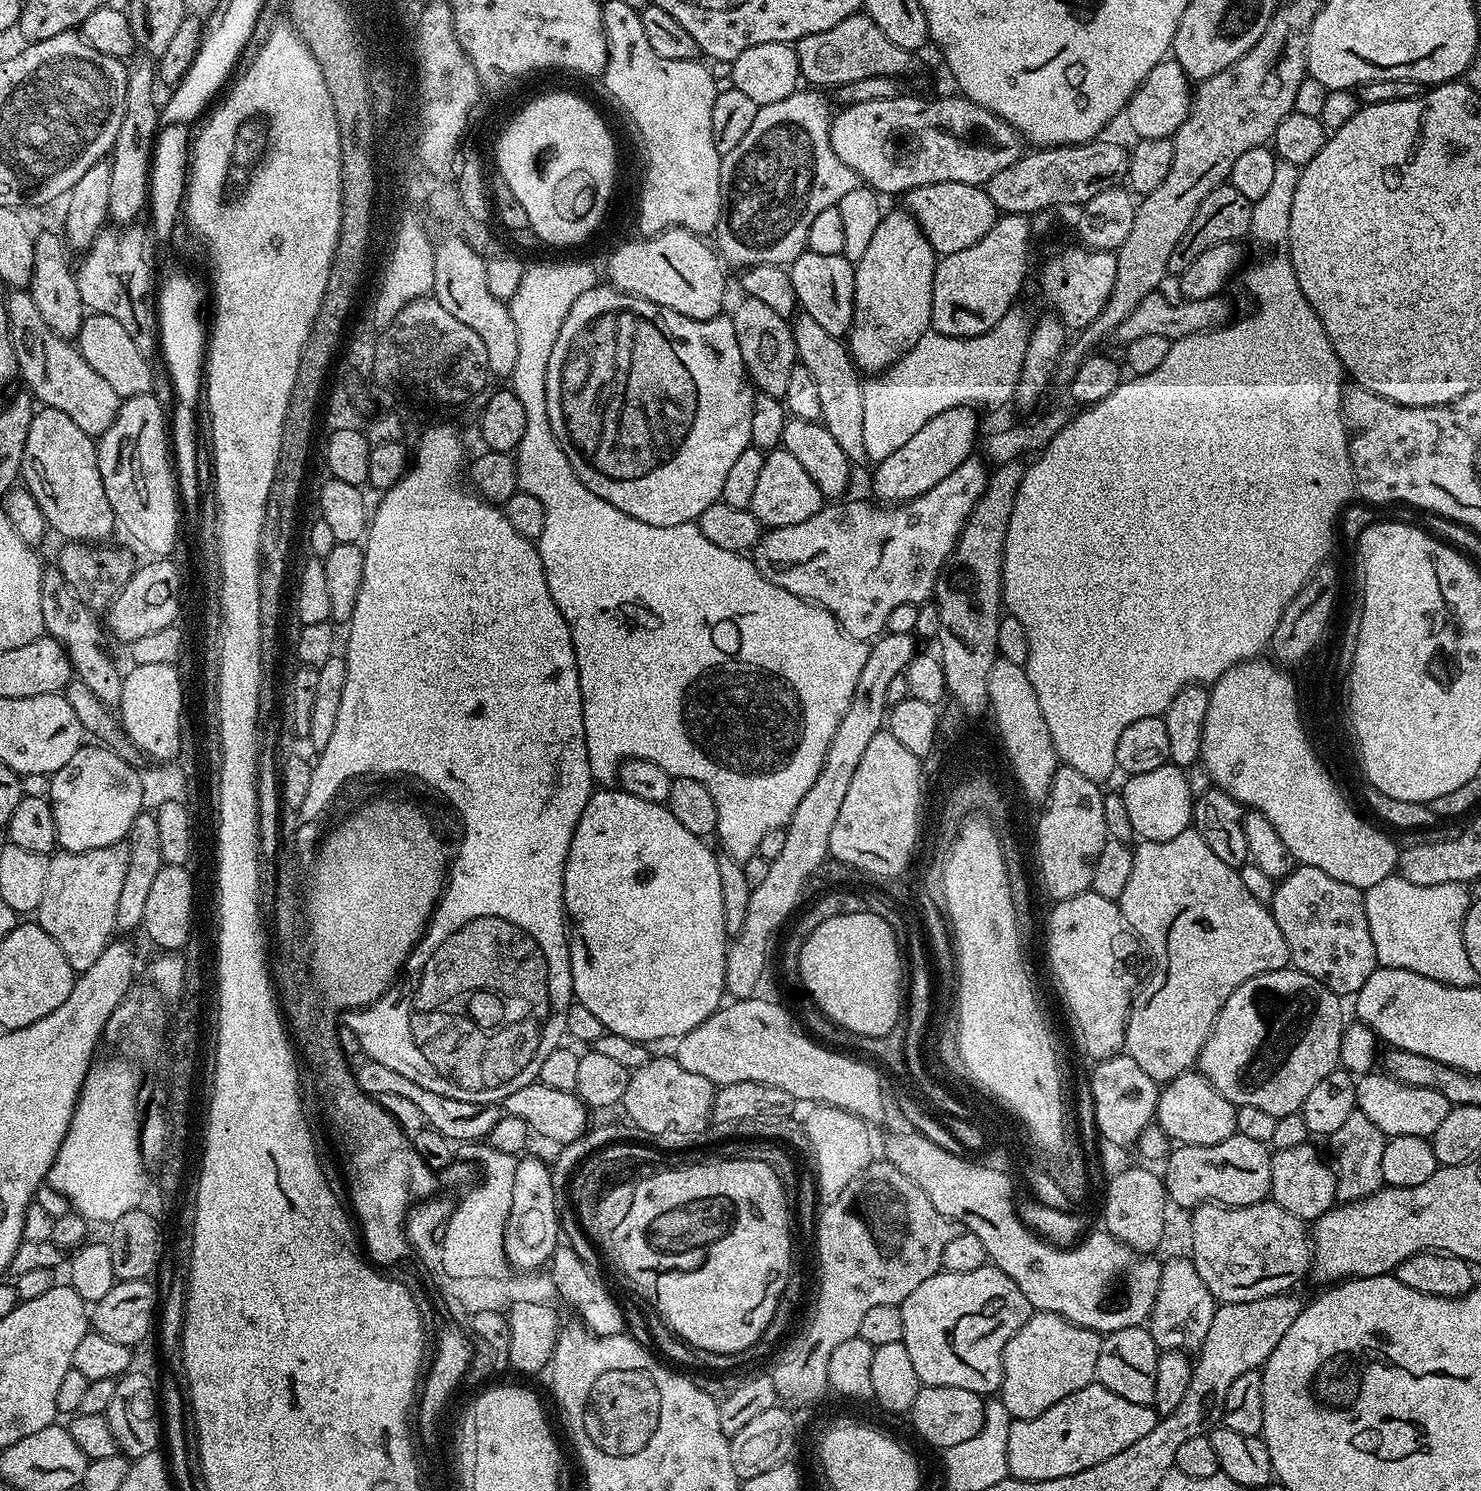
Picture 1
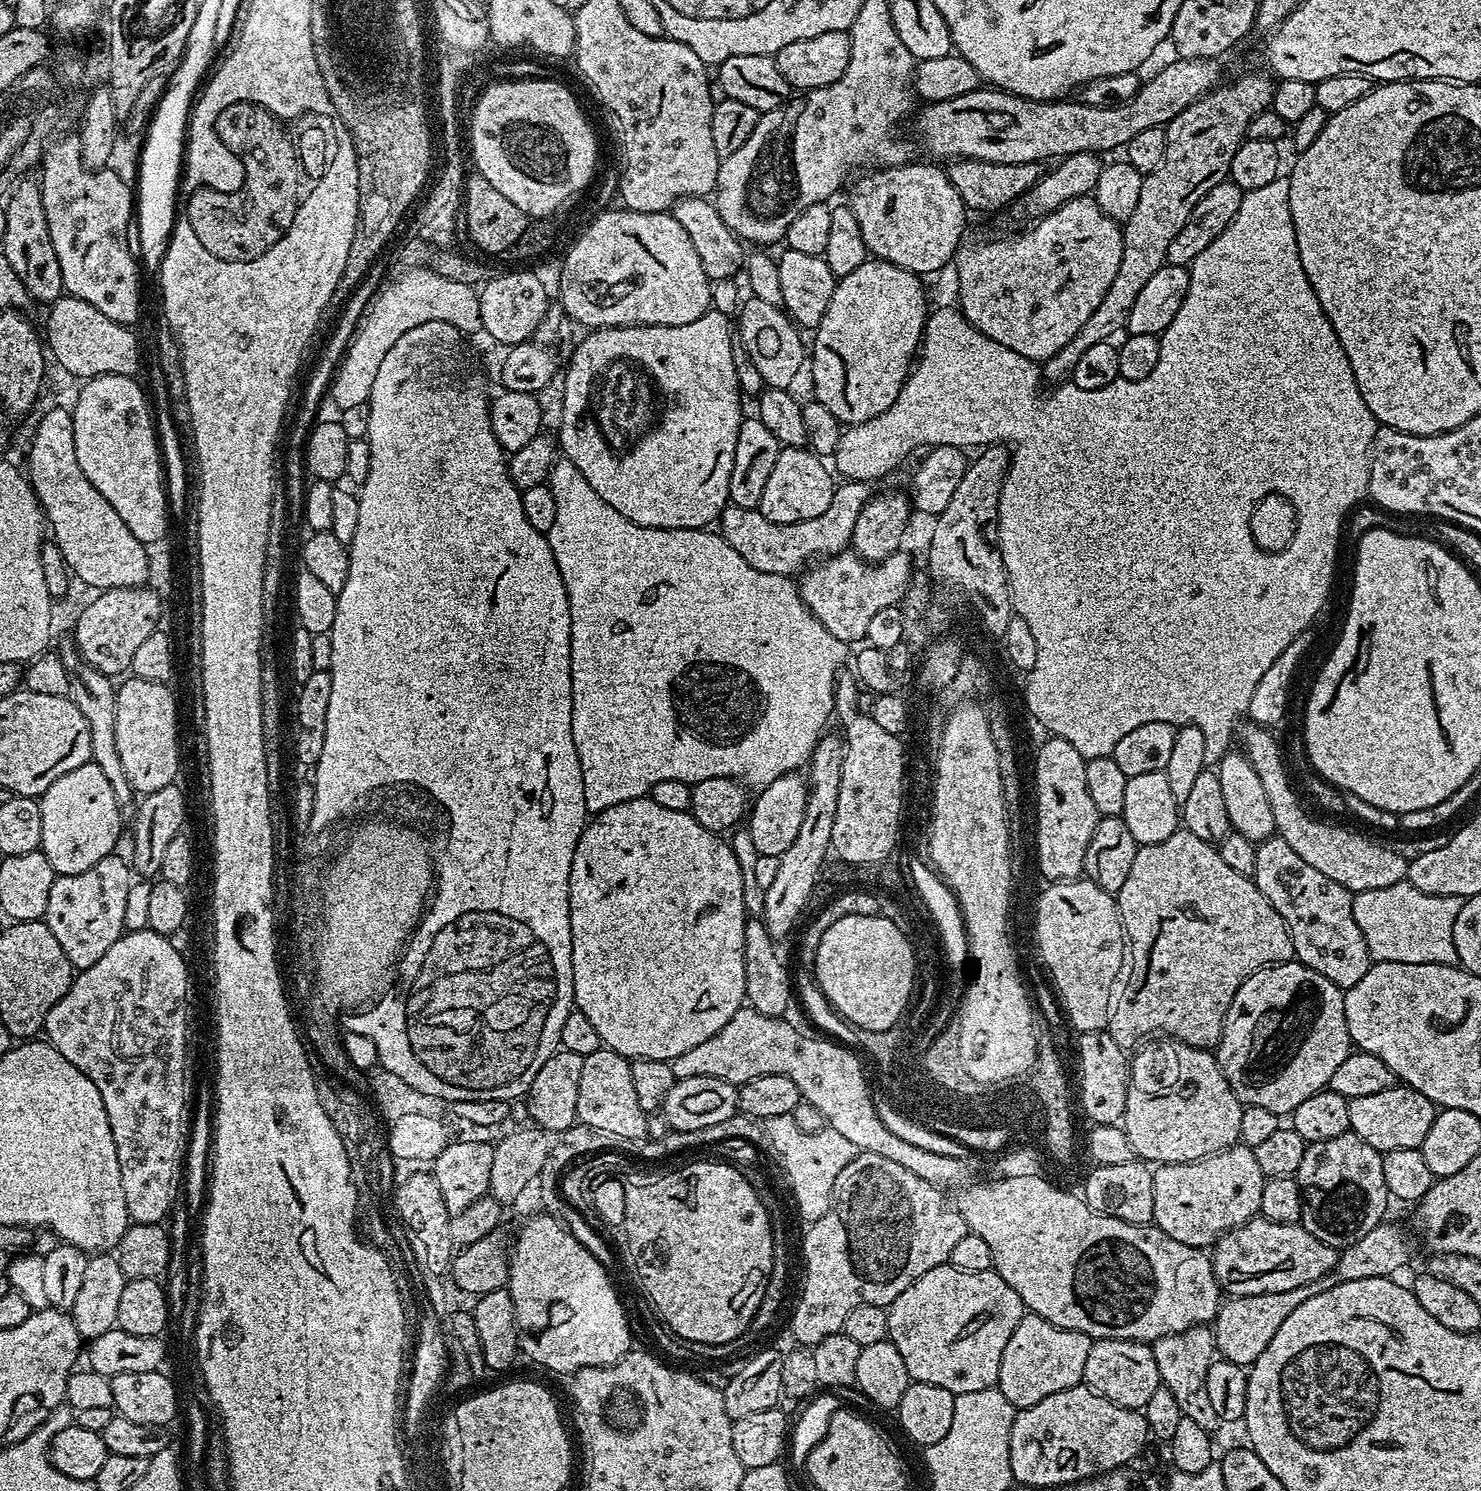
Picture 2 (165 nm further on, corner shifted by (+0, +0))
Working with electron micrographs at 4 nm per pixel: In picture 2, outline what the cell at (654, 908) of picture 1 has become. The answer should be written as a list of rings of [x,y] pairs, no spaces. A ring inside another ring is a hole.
[[[651,798],[618,802],[618,806],[610,806],[606,810],[595,813],[588,823],[585,824],[584,832],[578,838],[578,846],[574,850],[574,862],[570,866],[570,886],[568,887],[568,897],[570,898],[570,934],[572,935],[572,985],[574,986],[572,999],[578,1011],[586,1014],[586,1018],[590,1018],[590,1023],[594,1025],[594,1030],[598,1030],[603,1047],[612,1048],[618,1054],[629,1058],[666,1060],[670,1062],[674,1058],[678,1058],[678,1054],[686,1054],[686,1050],[699,1046],[700,1043],[706,1042],[706,1038],[718,1034],[718,1030],[722,1030],[722,1026],[726,1026],[726,1022],[730,1022],[730,1018],[734,1018],[736,1011],[745,1003],[744,921],[746,913],[744,913],[744,880],[746,884],[746,872],[745,869],[738,866],[739,858],[739,855],[732,851],[732,845],[727,839],[721,838],[717,833],[706,830],[706,826],[702,826],[692,817],[691,811],[675,812],[674,810],[666,810],[662,806],[658,806],[658,802],[654,802]]]

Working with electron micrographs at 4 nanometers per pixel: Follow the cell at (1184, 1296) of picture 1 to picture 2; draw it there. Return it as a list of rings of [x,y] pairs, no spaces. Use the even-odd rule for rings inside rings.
[[[1195,1324],[1193,1328],[1187,1328],[1181,1332],[1171,1332],[1162,1338],[1151,1341],[1152,1353],[1154,1354],[1154,1362],[1158,1362],[1158,1374],[1160,1375],[1160,1383],[1174,1394],[1174,1398],[1178,1401],[1178,1406],[1184,1411],[1185,1416],[1189,1416],[1194,1422],[1198,1422],[1198,1426],[1212,1430],[1217,1427],[1218,1421],[1214,1414],[1214,1406],[1210,1406],[1210,1397],[1206,1395],[1206,1374],[1210,1370],[1212,1361],[1217,1355],[1216,1338],[1211,1327],[1203,1324]]]

